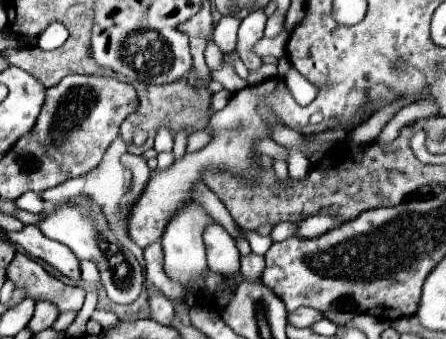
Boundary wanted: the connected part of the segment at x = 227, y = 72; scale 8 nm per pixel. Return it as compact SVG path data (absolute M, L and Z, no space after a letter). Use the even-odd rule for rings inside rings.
M230 54L222 56L222 66L218 70L212 70L210 76L212 76L212 80L220 82L228 92L238 92L238 90L246 88L246 82L234 72L234 66L230 62Z

